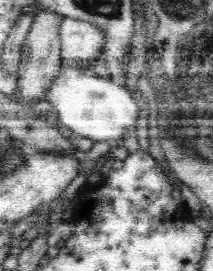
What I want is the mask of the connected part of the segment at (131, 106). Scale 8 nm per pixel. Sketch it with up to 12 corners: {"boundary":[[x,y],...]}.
{"boundary":[[70,64],[43,93],[66,132],[112,144],[136,133],[125,86]]}

